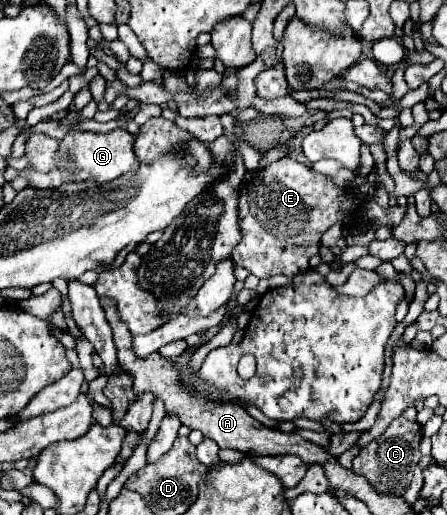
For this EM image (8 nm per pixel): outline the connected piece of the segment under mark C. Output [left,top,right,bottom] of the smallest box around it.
[354,416,422,496]

